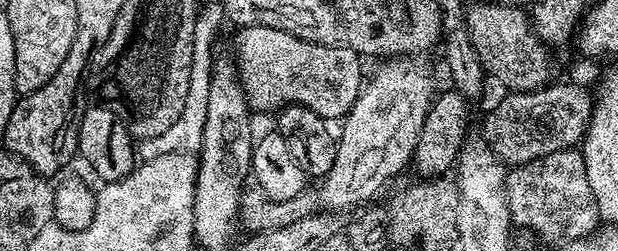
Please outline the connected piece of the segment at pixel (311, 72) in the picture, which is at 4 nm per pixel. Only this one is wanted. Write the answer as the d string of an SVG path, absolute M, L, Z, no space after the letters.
M245 26L236 34L233 65L252 111L304 106L328 120L342 120L351 113L365 85L364 59L353 48L313 44L277 28Z

